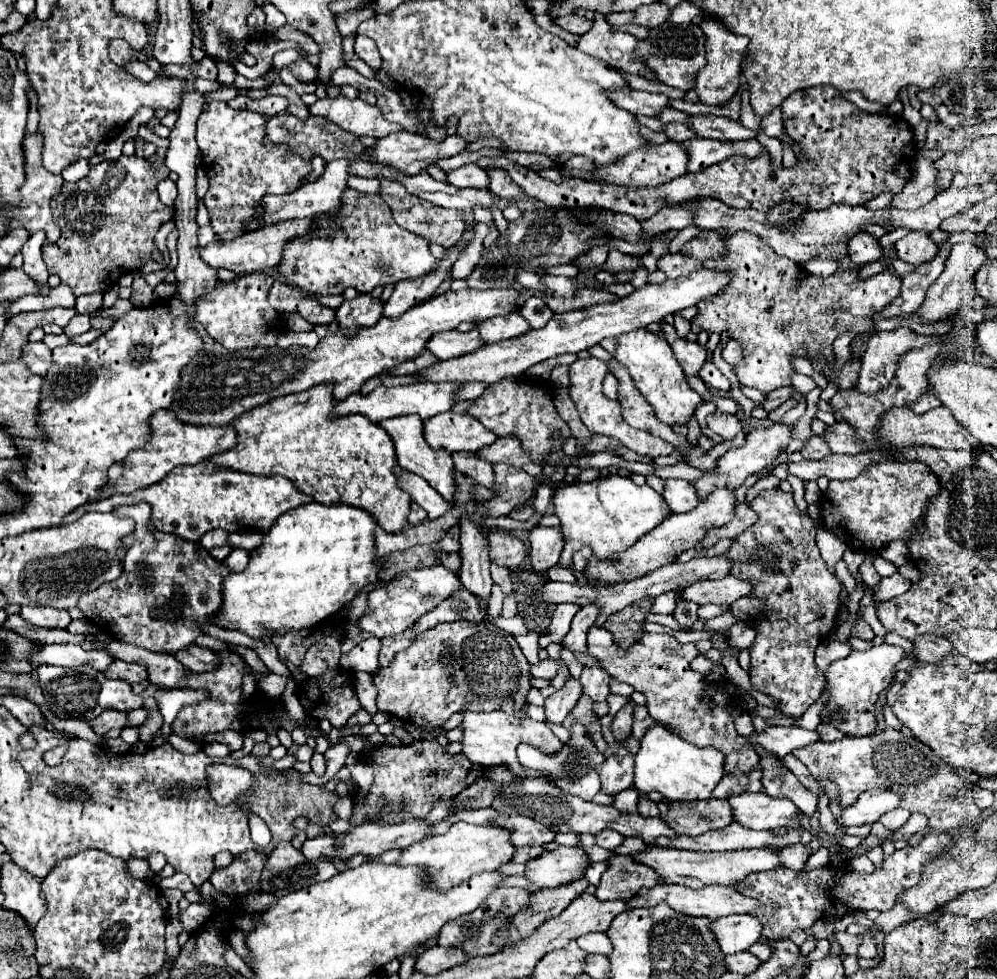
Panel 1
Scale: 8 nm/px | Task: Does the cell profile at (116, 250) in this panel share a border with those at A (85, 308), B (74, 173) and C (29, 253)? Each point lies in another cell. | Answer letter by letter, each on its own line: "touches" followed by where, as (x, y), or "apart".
A: touches (89, 293)
B: touches (80, 178)
C: touches (43, 260)

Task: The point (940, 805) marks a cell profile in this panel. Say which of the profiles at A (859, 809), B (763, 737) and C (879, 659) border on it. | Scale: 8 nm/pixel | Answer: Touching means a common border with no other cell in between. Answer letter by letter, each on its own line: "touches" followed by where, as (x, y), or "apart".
A: touches (877, 788)
B: touches (805, 746)
C: touches (863, 735)

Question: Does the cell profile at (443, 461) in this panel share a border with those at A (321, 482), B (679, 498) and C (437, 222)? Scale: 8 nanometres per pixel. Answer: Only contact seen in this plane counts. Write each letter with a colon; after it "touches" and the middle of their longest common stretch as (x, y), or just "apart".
A: touches (392, 441)
B: apart
C: apart

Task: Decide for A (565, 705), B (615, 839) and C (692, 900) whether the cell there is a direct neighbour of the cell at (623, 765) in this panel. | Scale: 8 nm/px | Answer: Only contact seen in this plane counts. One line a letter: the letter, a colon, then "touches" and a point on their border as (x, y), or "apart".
A: apart
B: apart
C: apart

